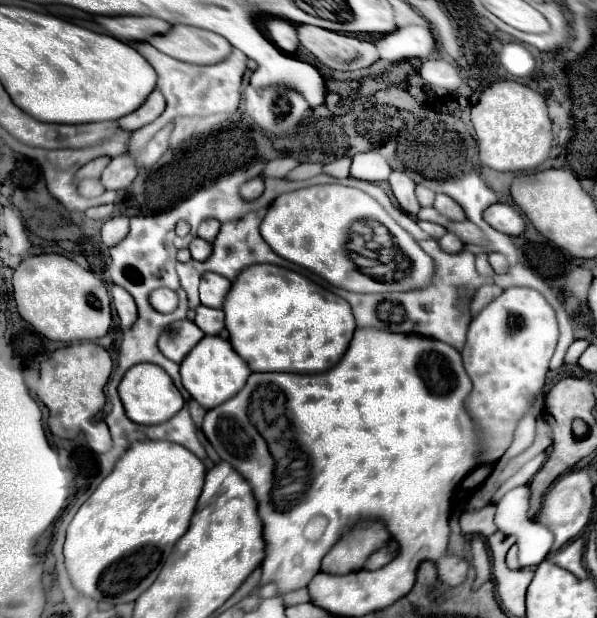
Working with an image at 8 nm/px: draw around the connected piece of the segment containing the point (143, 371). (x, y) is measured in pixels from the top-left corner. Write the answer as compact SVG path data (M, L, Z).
M153 363L133 365L119 383L119 397L123 401L123 407L125 407L125 413L129 415L129 419L135 423L141 423L141 425L159 425L163 421L171 419L183 407L183 397L181 397L179 389L173 385L171 377Z

